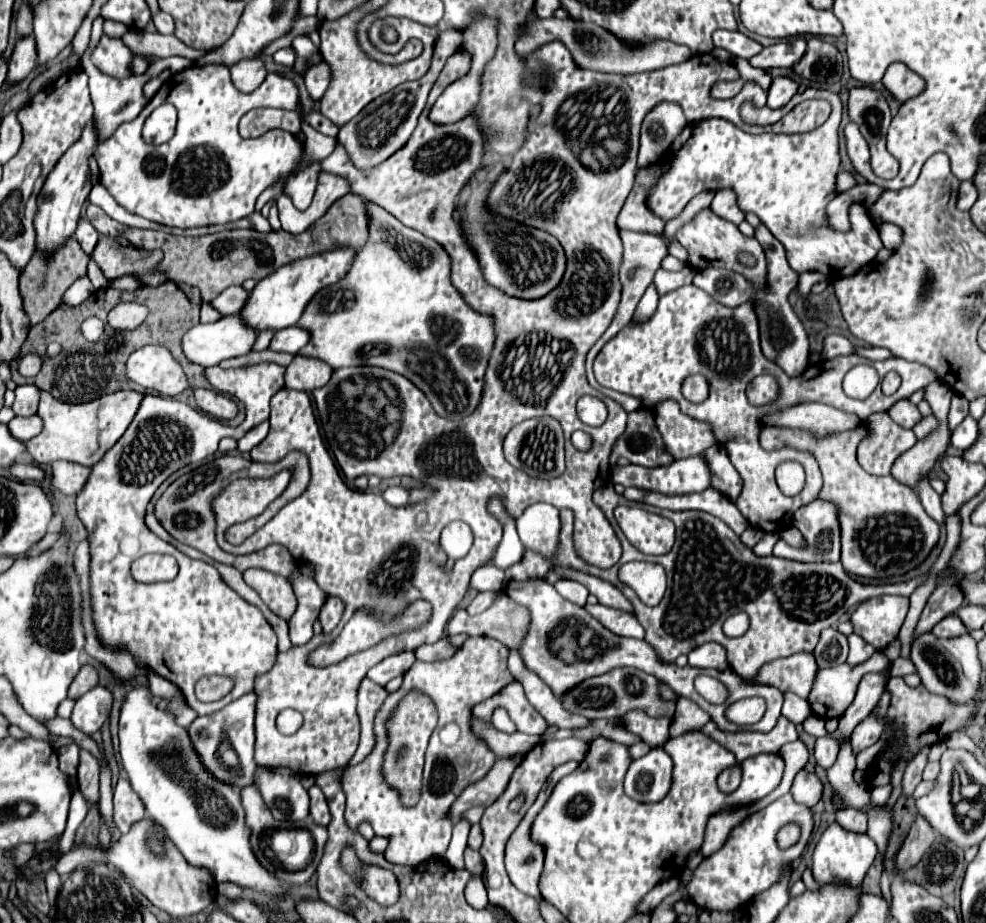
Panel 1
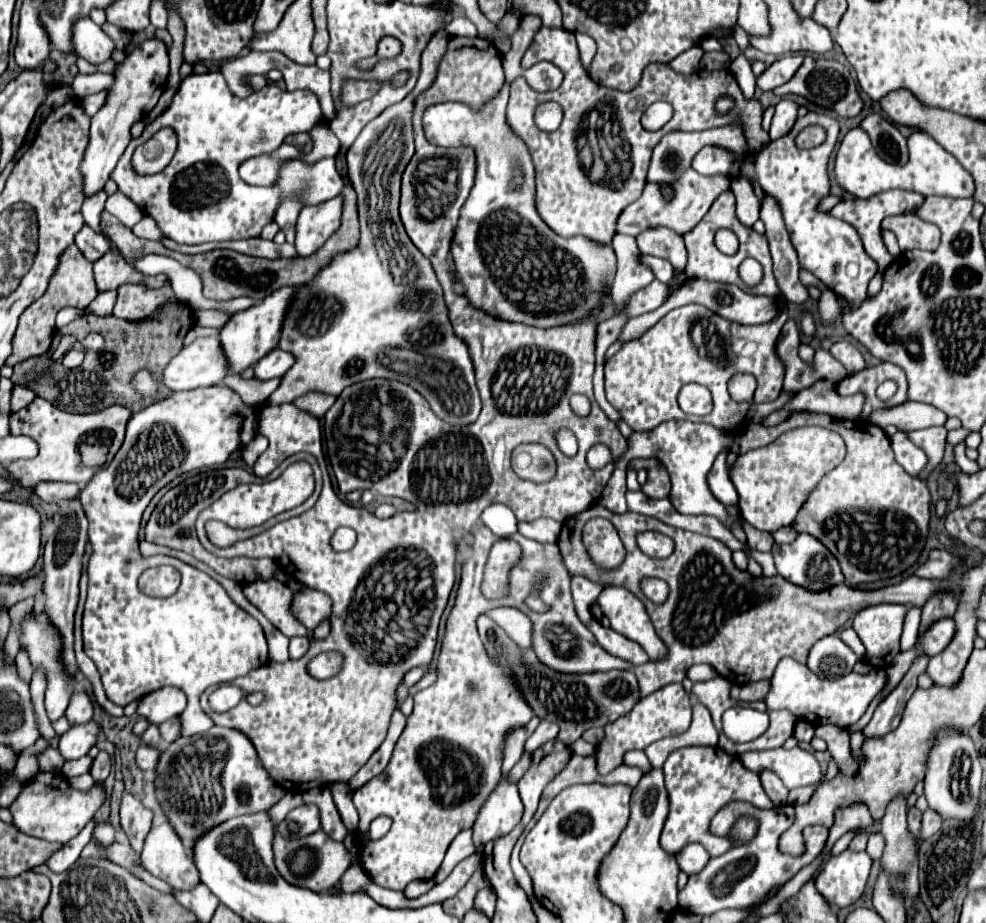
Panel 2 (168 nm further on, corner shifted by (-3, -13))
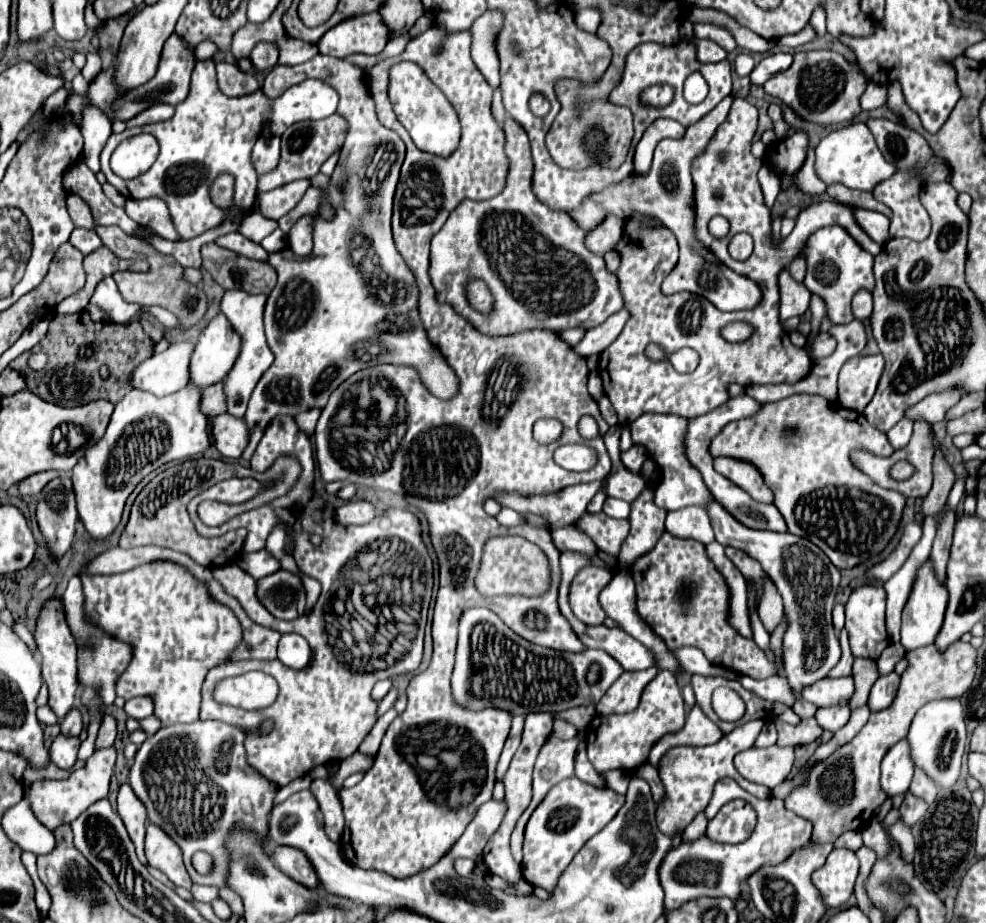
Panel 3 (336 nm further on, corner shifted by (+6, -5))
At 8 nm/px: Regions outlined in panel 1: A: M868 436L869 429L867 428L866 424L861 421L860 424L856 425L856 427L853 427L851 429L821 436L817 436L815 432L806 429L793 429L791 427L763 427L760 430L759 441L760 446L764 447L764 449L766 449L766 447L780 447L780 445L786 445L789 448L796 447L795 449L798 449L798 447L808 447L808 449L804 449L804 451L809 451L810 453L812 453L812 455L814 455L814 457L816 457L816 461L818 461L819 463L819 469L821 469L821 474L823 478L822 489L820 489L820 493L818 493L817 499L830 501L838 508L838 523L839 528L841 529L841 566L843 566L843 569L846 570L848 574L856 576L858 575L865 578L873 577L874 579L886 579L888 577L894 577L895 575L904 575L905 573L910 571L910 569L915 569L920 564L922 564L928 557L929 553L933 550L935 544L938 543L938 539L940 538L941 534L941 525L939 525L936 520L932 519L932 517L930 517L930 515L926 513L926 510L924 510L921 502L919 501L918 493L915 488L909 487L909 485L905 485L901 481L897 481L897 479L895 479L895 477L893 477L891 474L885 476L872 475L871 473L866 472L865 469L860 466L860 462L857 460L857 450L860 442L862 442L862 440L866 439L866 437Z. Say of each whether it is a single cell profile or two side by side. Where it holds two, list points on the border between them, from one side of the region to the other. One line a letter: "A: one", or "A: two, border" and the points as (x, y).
A: one

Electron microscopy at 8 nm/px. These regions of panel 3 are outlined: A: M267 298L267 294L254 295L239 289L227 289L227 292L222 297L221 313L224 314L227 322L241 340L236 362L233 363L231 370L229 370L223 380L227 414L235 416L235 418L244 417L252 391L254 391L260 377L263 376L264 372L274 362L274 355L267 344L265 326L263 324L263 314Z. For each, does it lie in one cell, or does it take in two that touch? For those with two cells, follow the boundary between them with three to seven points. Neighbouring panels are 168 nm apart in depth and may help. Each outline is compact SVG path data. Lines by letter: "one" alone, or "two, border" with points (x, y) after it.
A: one

